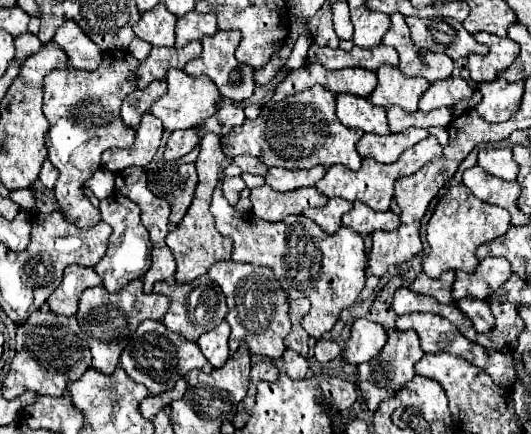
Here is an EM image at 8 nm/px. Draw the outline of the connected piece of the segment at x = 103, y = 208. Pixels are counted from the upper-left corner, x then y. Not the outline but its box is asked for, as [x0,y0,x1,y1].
[94,193,152,293]

